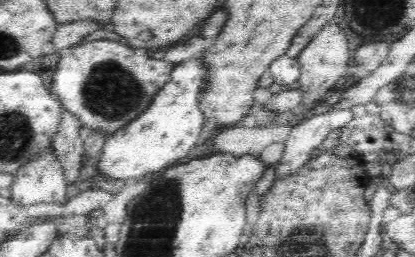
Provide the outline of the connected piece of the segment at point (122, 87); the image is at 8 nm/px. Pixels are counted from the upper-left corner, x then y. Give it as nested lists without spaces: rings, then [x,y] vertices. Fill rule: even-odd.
[[[109,37],[72,46],[62,53],[51,91],[82,119],[83,127],[90,125],[112,134],[147,108],[153,95],[167,83],[171,64],[156,56],[135,55],[133,50],[125,42]]]

